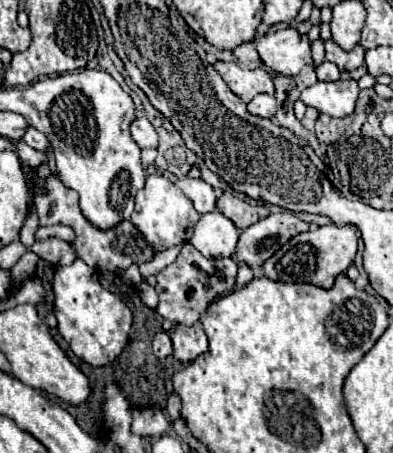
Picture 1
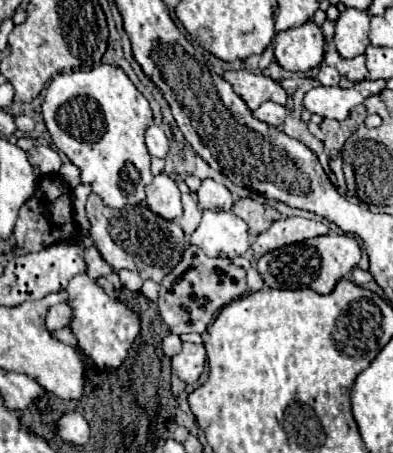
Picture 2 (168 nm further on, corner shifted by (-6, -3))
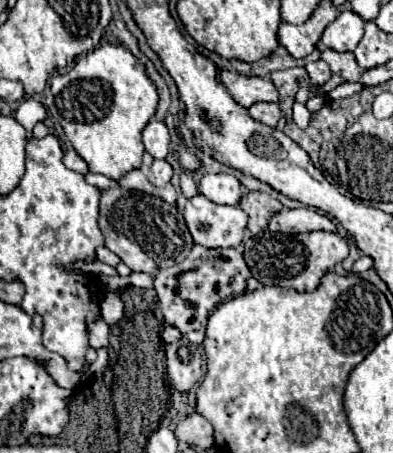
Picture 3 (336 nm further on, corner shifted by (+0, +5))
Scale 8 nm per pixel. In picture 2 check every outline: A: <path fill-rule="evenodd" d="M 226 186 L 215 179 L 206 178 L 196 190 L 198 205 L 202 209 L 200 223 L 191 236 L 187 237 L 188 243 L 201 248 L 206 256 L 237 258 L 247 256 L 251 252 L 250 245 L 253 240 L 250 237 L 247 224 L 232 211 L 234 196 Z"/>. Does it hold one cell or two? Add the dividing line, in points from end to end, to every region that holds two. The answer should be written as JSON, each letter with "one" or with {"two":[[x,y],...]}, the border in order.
{"A":{"two":[[202,210],[217,211],[231,211]]}}

